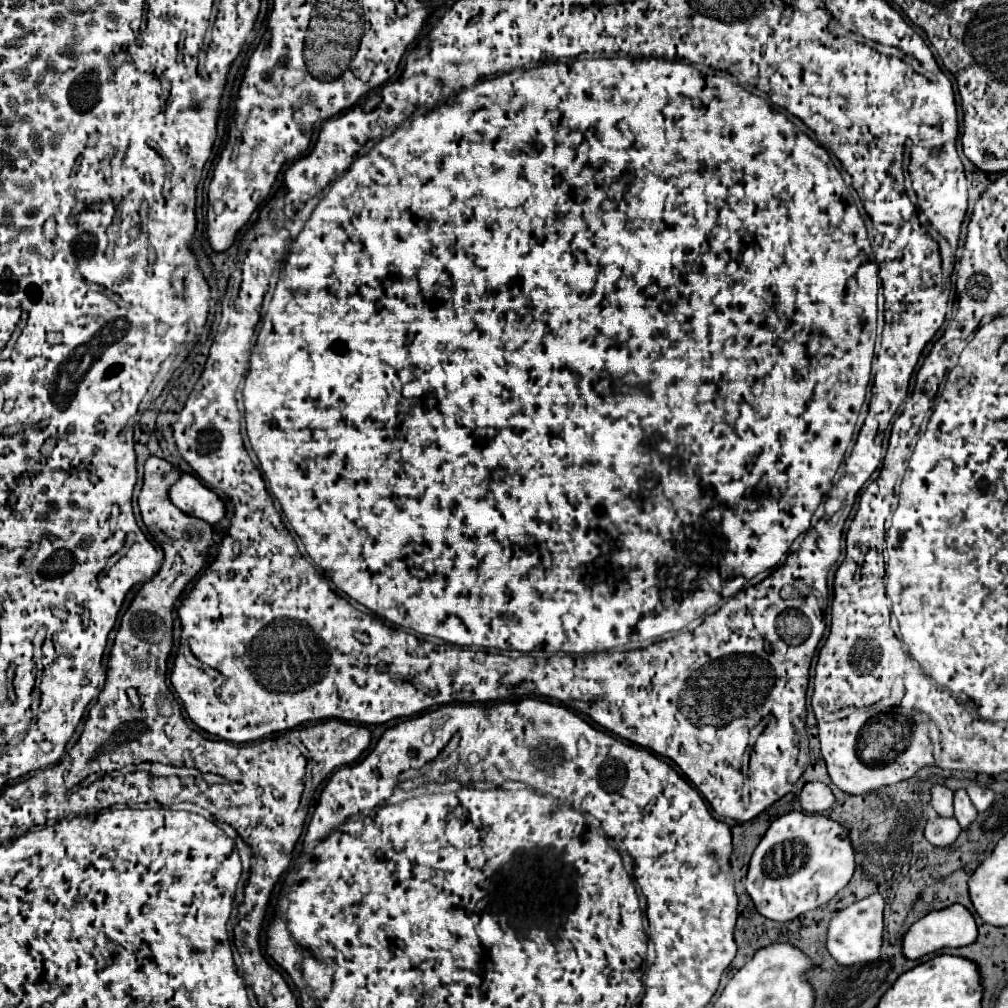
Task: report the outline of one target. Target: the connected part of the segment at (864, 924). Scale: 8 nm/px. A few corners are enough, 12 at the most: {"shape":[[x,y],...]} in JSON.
{"shape":[[881,894],[831,918],[837,964],[875,960],[883,942]]}

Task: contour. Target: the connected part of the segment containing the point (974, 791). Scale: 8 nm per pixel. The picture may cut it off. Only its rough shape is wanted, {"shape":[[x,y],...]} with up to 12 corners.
{"shape":[[967,786],[969,798],[979,812],[987,810],[995,796],[993,790]]}

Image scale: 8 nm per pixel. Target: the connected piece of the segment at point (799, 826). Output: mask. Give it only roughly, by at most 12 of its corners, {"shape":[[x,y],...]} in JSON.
{"shape":[[777,818],[747,892],[787,922],[829,902],[855,872],[845,828]]}

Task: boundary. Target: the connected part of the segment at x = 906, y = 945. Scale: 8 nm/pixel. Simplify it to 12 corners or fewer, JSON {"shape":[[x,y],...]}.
{"shape":[[959,904],[929,912],[903,936],[903,958],[972,944],[978,929]]}

